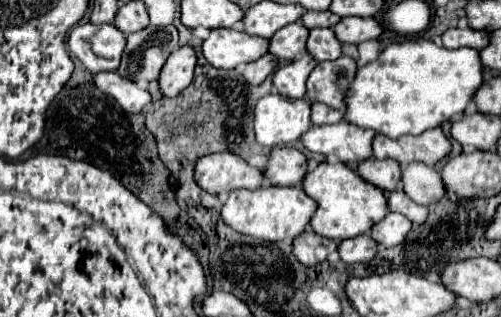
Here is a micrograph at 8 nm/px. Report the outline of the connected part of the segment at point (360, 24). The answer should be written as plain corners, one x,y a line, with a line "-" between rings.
349,16
343,18
335,28
333,28
337,40
341,44
349,42
349,44
361,44
365,40
375,40
379,38
379,34
383,32
381,24
375,18
357,18
357,16

